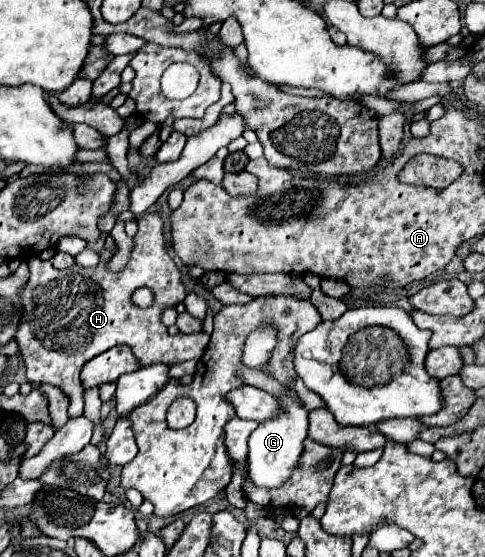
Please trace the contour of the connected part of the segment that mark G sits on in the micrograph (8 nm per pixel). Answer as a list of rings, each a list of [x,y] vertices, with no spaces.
[[[280,394],[278,404],[282,412],[274,418],[268,418],[258,424],[258,428],[250,434],[250,454],[248,454],[248,466],[250,466],[250,480],[258,488],[278,488],[282,486],[290,474],[294,472],[294,466],[302,454],[302,442],[306,440],[308,432],[308,418],[306,410],[296,402],[294,396]]]

